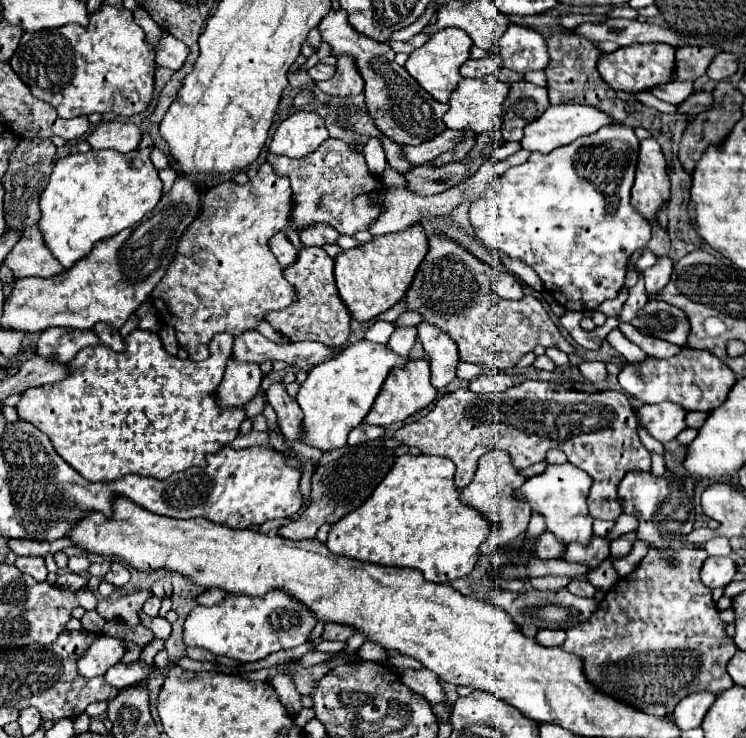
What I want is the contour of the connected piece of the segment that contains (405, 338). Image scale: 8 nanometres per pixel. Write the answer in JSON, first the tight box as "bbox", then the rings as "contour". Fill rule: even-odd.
{"bbox":[386,327,416,357],"contour":[[[396,327],[394,333],[392,333],[392,339],[386,343],[386,347],[390,351],[394,351],[396,355],[404,357],[412,351],[414,343],[416,343],[416,327],[408,327],[408,329],[406,327]]]}

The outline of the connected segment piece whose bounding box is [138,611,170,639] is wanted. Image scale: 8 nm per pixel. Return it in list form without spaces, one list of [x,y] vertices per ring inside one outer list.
[[[138,611],[140,615],[140,623],[150,629],[154,633],[154,637],[160,637],[160,639],[166,639],[170,635],[170,623],[162,617],[148,617],[144,611]]]

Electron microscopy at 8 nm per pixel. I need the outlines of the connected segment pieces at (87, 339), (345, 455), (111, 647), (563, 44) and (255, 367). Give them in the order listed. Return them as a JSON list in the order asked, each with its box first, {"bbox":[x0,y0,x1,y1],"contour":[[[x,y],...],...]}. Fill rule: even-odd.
[{"bbox":[38,329,100,363],"contour":[[[46,329],[38,339],[38,357],[48,357],[48,361],[68,363],[80,349],[100,343],[94,331],[80,329]]]},{"bbox":[278,439,394,539],"contour":[[[380,439],[366,441],[360,445],[348,445],[340,449],[334,459],[314,469],[310,505],[296,521],[280,527],[278,535],[290,537],[290,539],[312,539],[324,523],[332,525],[340,521],[344,515],[348,515],[350,511],[358,509],[370,497],[374,487],[384,479],[384,475],[390,471],[392,463],[394,463],[394,451],[386,447]]]},{"bbox":[76,635,124,679],"contour":[[[98,635],[96,641],[84,651],[84,655],[76,661],[78,673],[86,679],[96,675],[104,675],[114,663],[118,663],[124,655],[124,645],[120,639],[110,635]]]},{"bbox":[546,33,630,123],"contour":[[[554,33],[552,37],[546,39],[548,43],[548,53],[550,53],[550,63],[546,71],[548,77],[548,95],[552,105],[566,105],[566,103],[576,103],[576,105],[590,105],[596,107],[612,117],[612,123],[624,123],[624,119],[630,113],[630,107],[616,97],[616,91],[612,91],[596,71],[596,61],[600,59],[600,51],[596,43],[590,43],[582,37],[576,37],[572,33]]]},{"bbox":[218,357,262,407],"contour":[[[234,357],[228,359],[224,379],[218,387],[218,403],[244,407],[260,389],[262,371],[260,363],[244,363]]]}]

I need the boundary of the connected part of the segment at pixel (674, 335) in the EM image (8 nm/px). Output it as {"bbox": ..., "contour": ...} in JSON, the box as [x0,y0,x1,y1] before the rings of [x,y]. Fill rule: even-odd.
{"bbox":[632,301,690,345],"contour":[[[648,301],[642,309],[642,315],[632,321],[642,333],[660,337],[674,345],[686,345],[690,335],[690,321],[684,311],[666,301]]]}

